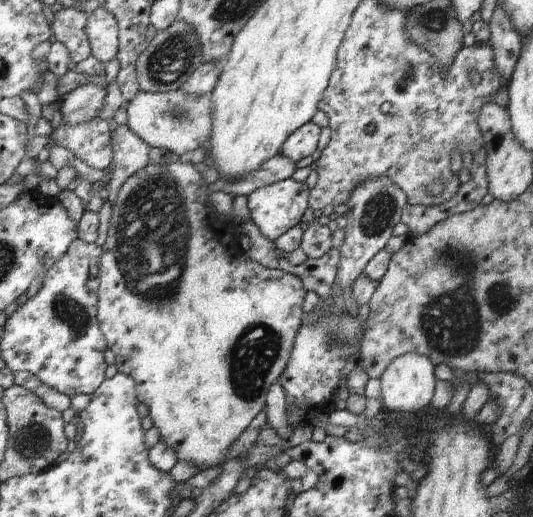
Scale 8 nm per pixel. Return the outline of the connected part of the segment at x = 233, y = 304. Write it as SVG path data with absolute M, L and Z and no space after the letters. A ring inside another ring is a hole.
M173 162L165 166L149 164L143 168L143 172L137 172L133 178L129 178L123 188L119 190L119 198L113 206L113 218L111 218L111 228L109 228L109 238L103 246L103 262L101 262L101 274L99 274L99 324L103 328L103 336L107 336L107 342L111 344L109 350L117 358L117 370L119 374L127 374L135 380L139 388L139 402L149 408L149 416L155 422L155 428L161 432L161 442L175 450L179 462L193 462L195 466L205 470L215 470L215 466L223 466L227 462L227 454L235 448L239 438L247 434L247 428L259 414L263 414L267 392L271 384L279 384L279 378L287 372L287 366L291 362L291 354L295 350L295 338L299 336L299 330L303 328L303 322L307 322L307 316L301 310L301 300L303 300L303 286L301 282L275 268L269 270L267 266L249 260L249 256L241 250L239 246L239 234L233 232L233 222L223 222L219 220L219 208L213 208L209 204L209 186L203 182L201 172L195 168L195 164L187 162ZM153 278L165 278L161 284L159 280Z

